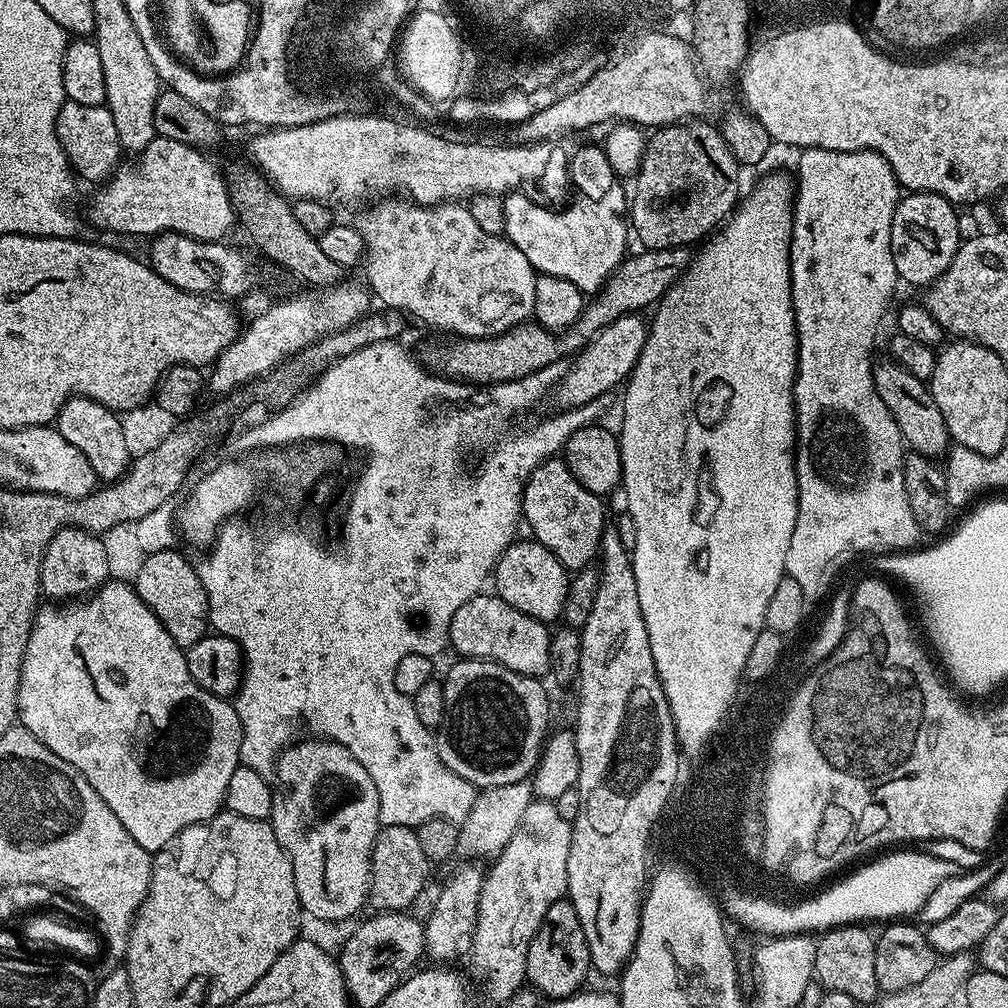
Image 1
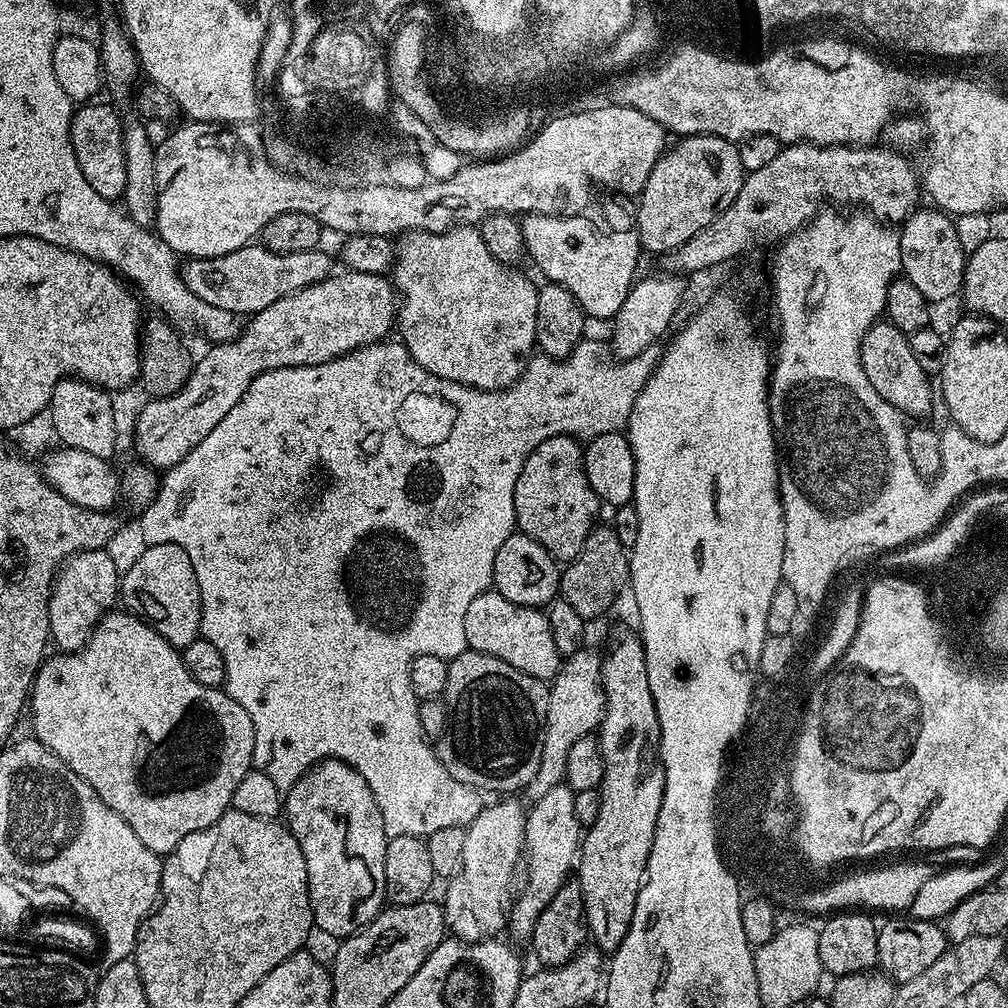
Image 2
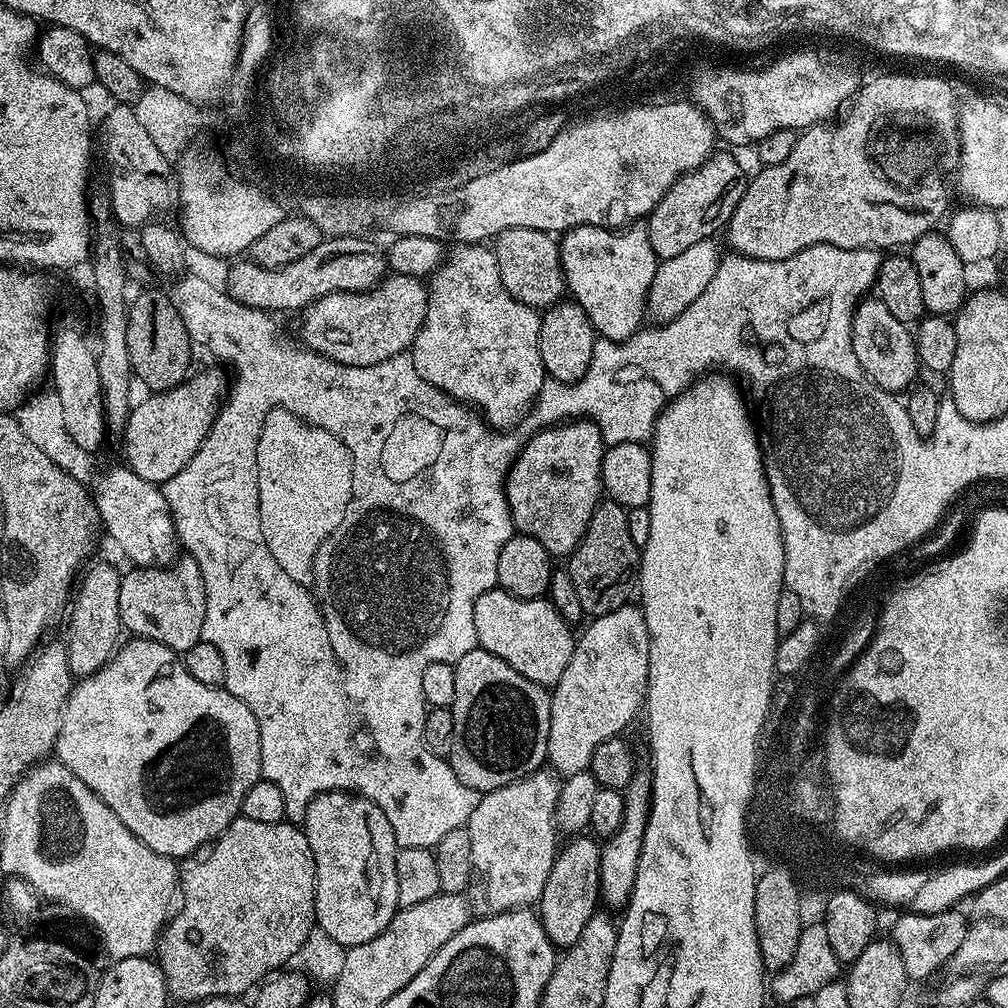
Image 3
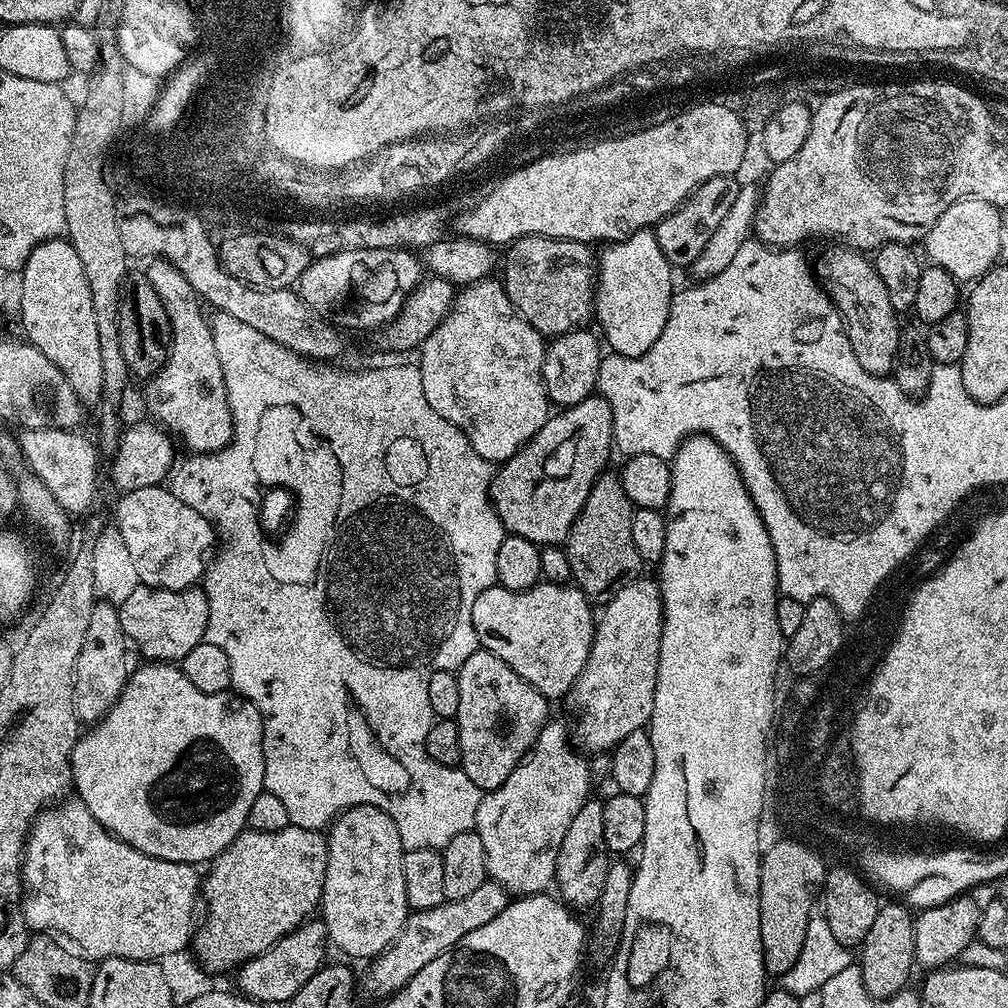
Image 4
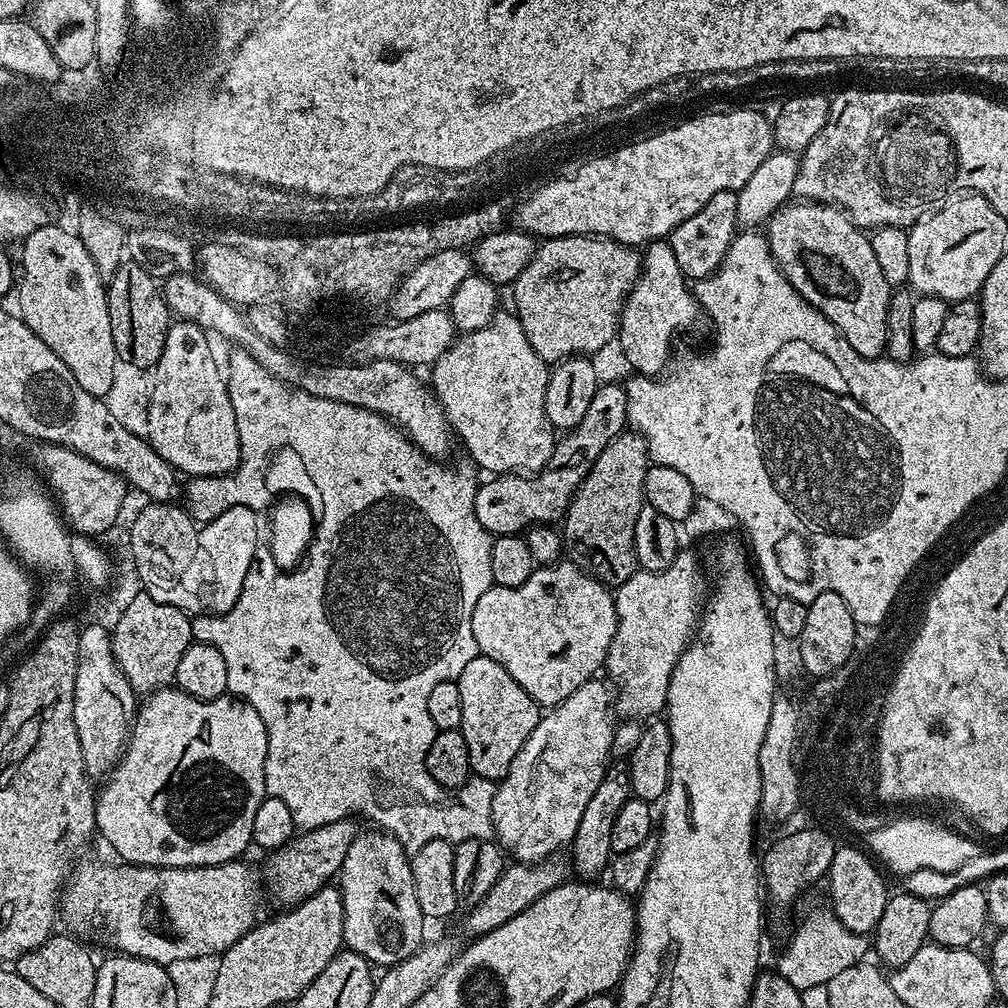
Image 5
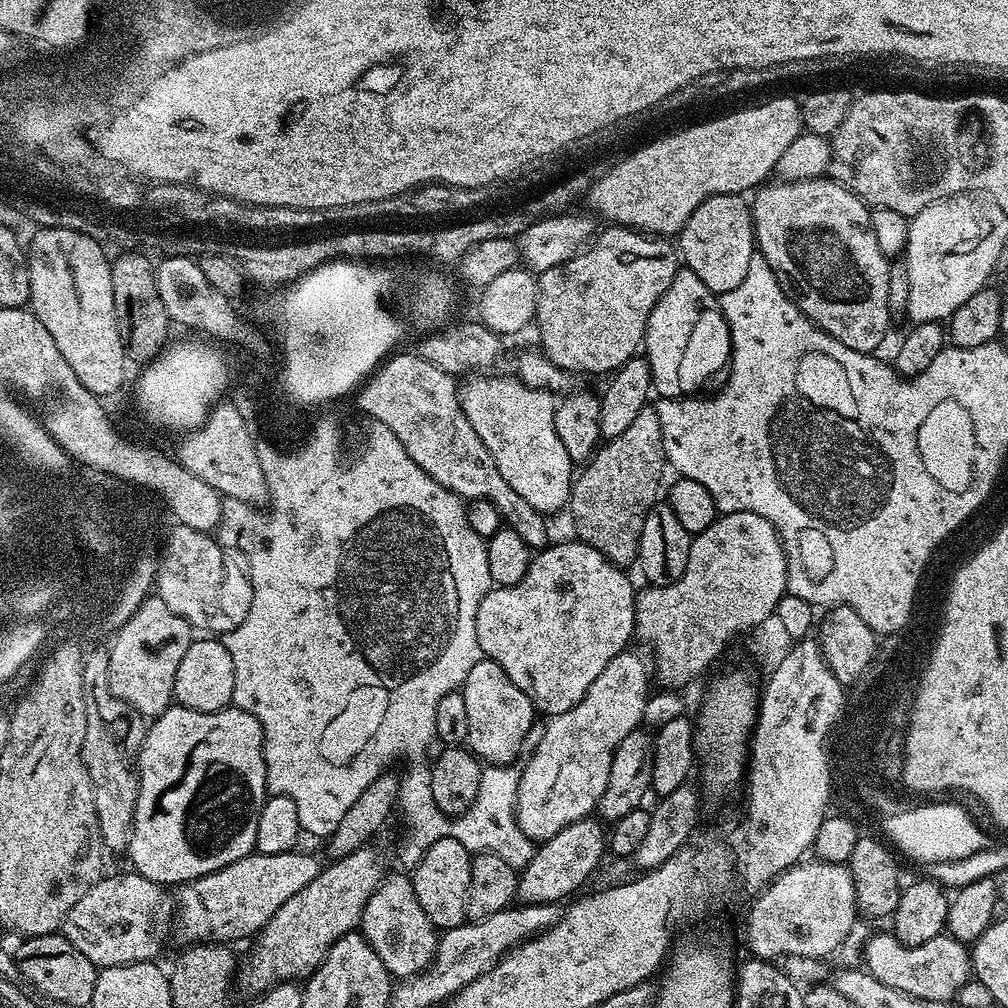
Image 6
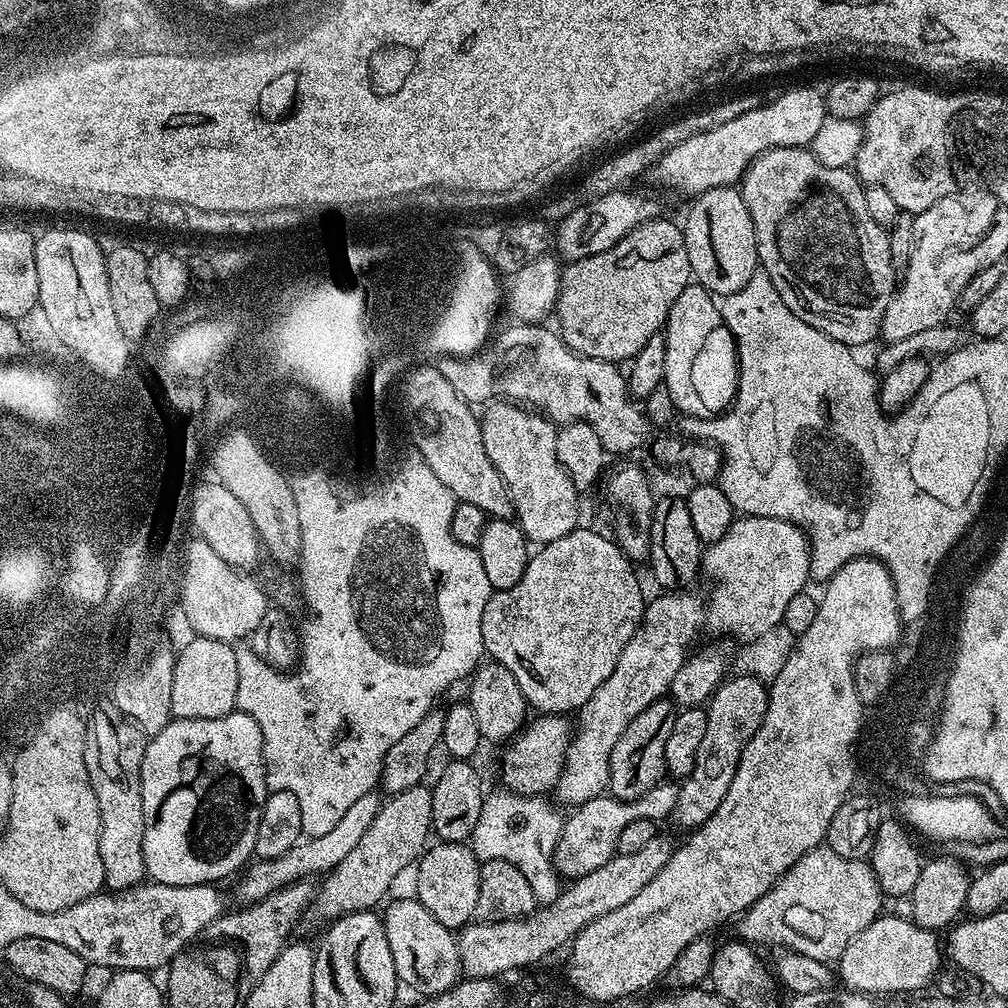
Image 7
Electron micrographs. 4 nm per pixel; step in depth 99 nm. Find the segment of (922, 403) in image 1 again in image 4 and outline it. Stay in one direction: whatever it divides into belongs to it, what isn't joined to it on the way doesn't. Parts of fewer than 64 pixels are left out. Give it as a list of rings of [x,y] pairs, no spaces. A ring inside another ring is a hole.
[[[832,246],[821,254],[815,262],[814,274],[819,280],[824,292],[836,304],[840,317],[844,319],[844,329],[848,332],[850,346],[854,346],[854,358],[858,358],[862,370],[866,370],[872,376],[888,376],[892,370],[892,363],[896,361],[898,354],[898,342],[902,331],[902,324],[899,324],[898,313],[894,306],[890,306],[890,297],[886,294],[886,286],[882,278],[878,278],[875,263],[868,260],[863,251],[847,246]]]

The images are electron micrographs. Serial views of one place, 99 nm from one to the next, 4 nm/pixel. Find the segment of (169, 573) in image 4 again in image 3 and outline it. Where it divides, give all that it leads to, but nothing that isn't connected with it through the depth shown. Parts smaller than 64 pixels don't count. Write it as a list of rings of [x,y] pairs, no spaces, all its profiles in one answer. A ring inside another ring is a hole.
[[[127,466],[112,468],[94,488],[94,503],[99,523],[108,536],[136,566],[167,566],[177,559],[178,541],[172,515],[168,513],[164,493],[146,478],[138,478]]]

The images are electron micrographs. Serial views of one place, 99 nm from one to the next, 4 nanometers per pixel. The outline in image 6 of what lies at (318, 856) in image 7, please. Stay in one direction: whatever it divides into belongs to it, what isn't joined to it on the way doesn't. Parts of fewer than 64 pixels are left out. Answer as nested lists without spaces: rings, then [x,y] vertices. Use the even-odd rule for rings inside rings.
[[[293,850],[286,854],[262,854],[253,851],[251,856],[238,858],[238,862],[230,862],[230,866],[222,866],[222,870],[214,870],[202,878],[193,880],[181,887],[178,915],[174,920],[174,928],[180,931],[184,942],[233,942],[243,936],[255,937],[270,922],[275,912],[284,902],[302,890],[307,883],[313,882],[322,869],[322,861],[312,852]]]

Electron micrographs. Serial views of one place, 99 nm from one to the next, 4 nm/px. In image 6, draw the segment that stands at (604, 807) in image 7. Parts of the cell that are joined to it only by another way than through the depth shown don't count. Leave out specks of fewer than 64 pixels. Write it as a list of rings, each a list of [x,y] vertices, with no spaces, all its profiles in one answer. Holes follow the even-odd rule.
[[[585,818],[558,830],[554,838],[543,841],[533,851],[530,862],[519,873],[516,900],[521,904],[556,904],[575,897],[603,856],[606,856],[606,828],[599,819]]]

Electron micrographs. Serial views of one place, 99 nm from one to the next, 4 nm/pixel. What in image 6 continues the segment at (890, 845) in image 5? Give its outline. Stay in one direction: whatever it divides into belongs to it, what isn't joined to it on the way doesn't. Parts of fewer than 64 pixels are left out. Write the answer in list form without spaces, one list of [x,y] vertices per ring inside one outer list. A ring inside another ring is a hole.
[[[960,802],[933,804],[931,808],[916,812],[906,809],[908,816],[895,816],[893,820],[888,820],[883,835],[901,857],[909,856],[917,860],[920,866],[978,854],[986,850],[990,842],[984,837],[984,830],[980,828],[977,817],[972,817],[962,805]]]

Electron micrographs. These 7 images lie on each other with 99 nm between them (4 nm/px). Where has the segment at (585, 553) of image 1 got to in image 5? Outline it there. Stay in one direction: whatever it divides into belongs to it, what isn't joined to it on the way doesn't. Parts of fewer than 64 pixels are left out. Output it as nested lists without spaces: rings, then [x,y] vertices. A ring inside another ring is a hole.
[[[601,383],[590,402],[590,410],[586,410],[586,418],[557,439],[550,462],[544,468],[535,474],[496,474],[488,478],[485,484],[483,481],[476,489],[474,514],[478,514],[478,522],[482,522],[488,535],[493,538],[515,536],[535,524],[555,525],[563,521],[568,503],[579,490],[590,466],[598,462],[598,454],[610,446],[615,436],[625,431],[627,401],[619,383]]]

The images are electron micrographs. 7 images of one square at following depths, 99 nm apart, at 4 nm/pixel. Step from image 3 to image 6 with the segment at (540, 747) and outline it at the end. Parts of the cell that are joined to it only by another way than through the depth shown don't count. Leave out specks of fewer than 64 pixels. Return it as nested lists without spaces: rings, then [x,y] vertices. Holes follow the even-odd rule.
[[[482,658],[466,674],[462,685],[462,691],[466,698],[466,715],[469,720],[470,730],[468,731],[467,747],[473,756],[479,758],[485,765],[506,764],[515,765],[516,755],[523,748],[526,748],[528,731],[533,728],[534,718],[538,713],[532,706],[532,699],[498,666],[498,662]]]

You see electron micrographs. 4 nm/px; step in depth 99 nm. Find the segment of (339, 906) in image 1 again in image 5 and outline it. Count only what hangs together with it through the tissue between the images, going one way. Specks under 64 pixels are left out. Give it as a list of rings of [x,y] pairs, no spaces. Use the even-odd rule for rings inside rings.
[[[361,831],[353,838],[338,873],[344,906],[343,947],[365,956],[373,966],[391,966],[410,958],[425,943],[426,918],[414,894],[409,853],[389,832],[375,831]]]

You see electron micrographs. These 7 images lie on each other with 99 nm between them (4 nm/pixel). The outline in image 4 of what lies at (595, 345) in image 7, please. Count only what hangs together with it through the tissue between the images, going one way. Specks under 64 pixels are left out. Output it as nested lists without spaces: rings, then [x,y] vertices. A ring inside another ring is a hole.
[[[523,236],[513,240],[507,245],[502,256],[502,283],[510,302],[516,307],[517,312],[534,330],[538,330],[541,336],[551,338],[561,336],[567,332],[573,332],[575,328],[587,325],[594,316],[594,281],[596,279],[597,257],[589,245],[577,240],[563,240],[562,238],[550,238],[549,236]]]

